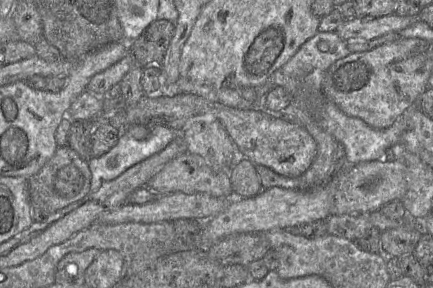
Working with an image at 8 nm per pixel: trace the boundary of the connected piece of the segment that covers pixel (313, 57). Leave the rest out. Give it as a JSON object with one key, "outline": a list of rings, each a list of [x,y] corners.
{"outline":[[[318,32],[307,40],[297,53],[280,69],[275,71],[270,80],[274,86],[283,87],[290,96],[288,116],[300,126],[318,126],[331,134],[338,143],[342,144],[346,152],[347,164],[355,165],[369,161],[380,161],[385,157],[386,151],[391,147],[399,147],[401,137],[407,129],[406,112],[404,112],[391,126],[385,129],[375,129],[362,119],[346,115],[326,94],[323,80],[327,70],[338,60],[350,55],[347,42],[340,38],[336,32]]]}

